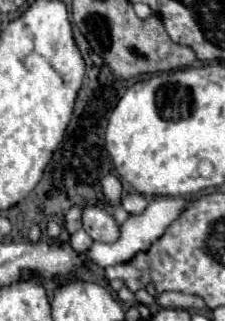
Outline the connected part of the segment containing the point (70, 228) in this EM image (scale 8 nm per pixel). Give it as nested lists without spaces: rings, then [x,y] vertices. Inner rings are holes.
[[[73,206],[65,214],[65,228],[69,234],[75,234],[81,228],[81,206]]]

